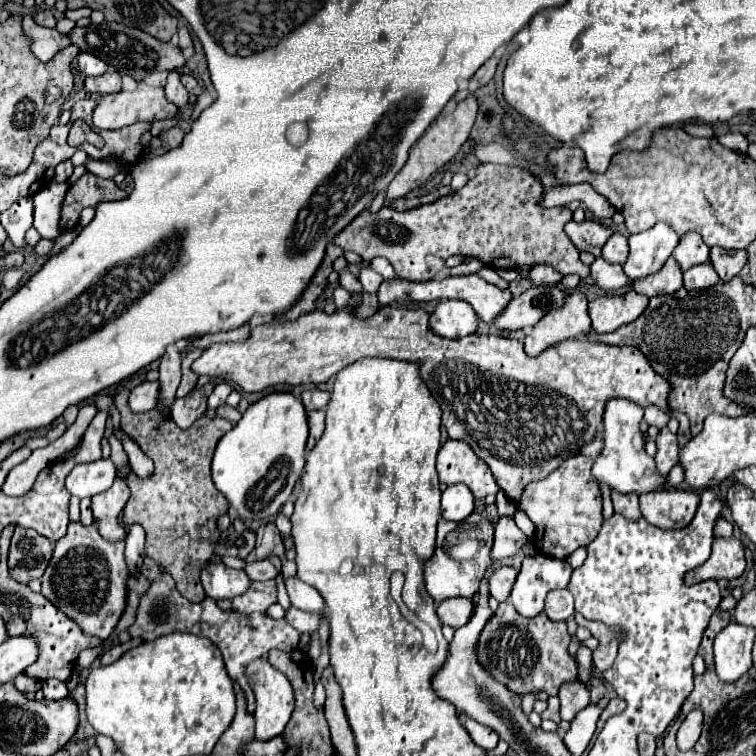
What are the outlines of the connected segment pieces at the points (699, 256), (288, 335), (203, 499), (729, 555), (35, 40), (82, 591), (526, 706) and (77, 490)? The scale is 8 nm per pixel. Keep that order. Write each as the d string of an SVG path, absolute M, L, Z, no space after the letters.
M686 235L680 239L672 257L678 261L682 271L688 271L694 265L708 263L710 247L706 247L706 243L702 241L700 235Z
M382 307L378 313L374 313L370 319L356 319L350 311L336 311L334 315L326 315L324 311L312 311L310 315L300 315L296 321L270 321L270 323L262 323L258 327L252 327L250 329L250 337L246 341L240 341L240 343L214 343L210 345L208 349L204 349L204 353L192 363L192 371L196 375L208 375L210 379L222 379L222 381L228 381L228 383L234 383L238 387L242 387L244 391L262 391L266 387L272 387L272 385L280 385L280 383L288 383L288 385L304 385L304 383L326 383L330 377L338 375L338 371L362 357L386 357L386 359L400 359L400 361L410 361L410 363L420 363L422 367L422 379L426 381L426 387L432 391L432 395L438 399L438 403L442 405L442 425L446 427L450 439L460 439L460 441L466 441L474 453L492 469L492 473L496 475L498 479L498 485L502 491L506 491L506 495L516 503L518 499L522 497L522 491L528 483L532 481L540 481L540 479L546 479L554 469L558 469L558 465L562 465L562 461L570 459L574 453L578 453L578 449L586 443L590 443L600 427L602 427L602 419L604 419L604 409L606 409L606 403L610 399L628 399L632 403L640 403L640 407L648 407L648 405L656 405L660 407L662 411L666 411L670 417L678 419L680 423L680 429L678 433L682 435L690 434L690 421L686 419L686 415L682 415L680 411L674 411L668 407L668 393L672 391L670 383L666 379L662 379L662 375L658 375L650 363L646 361L646 357L642 355L642 351L638 351L638 347L618 347L618 345L606 345L606 343L598 343L598 341L590 341L590 339L568 339L566 343L558 343L558 347L550 347L550 351L544 351L542 355L538 355L538 359L530 359L526 353L524 353L524 347L520 341L516 339L506 339L506 337L496 337L496 335L468 335L468 337L462 337L462 339L444 339L444 337L438 337L432 333L430 329L430 313L424 311L424 309L398 309L398 307Z
M128 389L120 391L116 395L116 407L122 415L122 429L136 439L140 449L154 461L154 475L146 481L138 479L134 473L128 475L128 487L130 487L130 499L126 503L126 511L122 511L122 519L126 525L140 523L146 531L146 557L154 559L160 567L164 567L176 581L178 591L188 601L202 601L204 589L200 583L200 571L208 565L208 561L214 555L214 545L220 539L220 529L216 525L218 517L228 511L228 503L222 497L222 493L214 487L212 475L210 475L210 463L216 449L218 439L232 429L232 423L220 417L206 419L200 417L190 429L180 429L172 419L164 419L164 423L158 423L158 411L148 413L132 413L128 411Z
M736 537L728 539L714 539L712 543L712 555L706 563L686 573L684 583L700 583L706 579L738 579L744 573L746 561L744 561L744 547L742 541Z
M24 15L22 27L28 33L28 37L32 39L32 51L40 61L50 61L60 49L70 45L68 35L60 33L58 29L50 29L50 27L42 27L34 23L30 15Z
M72 521L66 535L56 541L54 555L42 575L42 595L86 635L106 639L126 609L128 579L124 543L106 543L98 533L98 523L82 525Z
M534 693L534 695L524 695L522 697L522 711L526 713L526 715L530 715L532 713L532 709L534 709L534 703L538 701L538 699L548 699L548 695L546 693Z
M100 459L94 463L76 465L66 477L66 489L78 499L94 497L106 491L116 477L116 469L110 459Z

